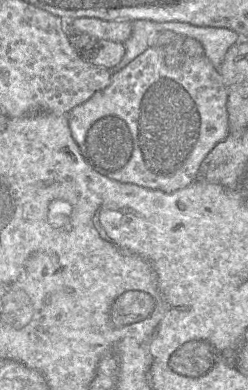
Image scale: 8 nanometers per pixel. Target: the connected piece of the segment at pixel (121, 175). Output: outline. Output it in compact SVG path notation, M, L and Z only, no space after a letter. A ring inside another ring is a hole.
M152 46L112 75L109 86L73 108L67 114L68 123L81 155L95 171L119 182L170 193L196 180L204 159L227 137L228 95L219 70L205 55L170 68L164 63L164 47Z

